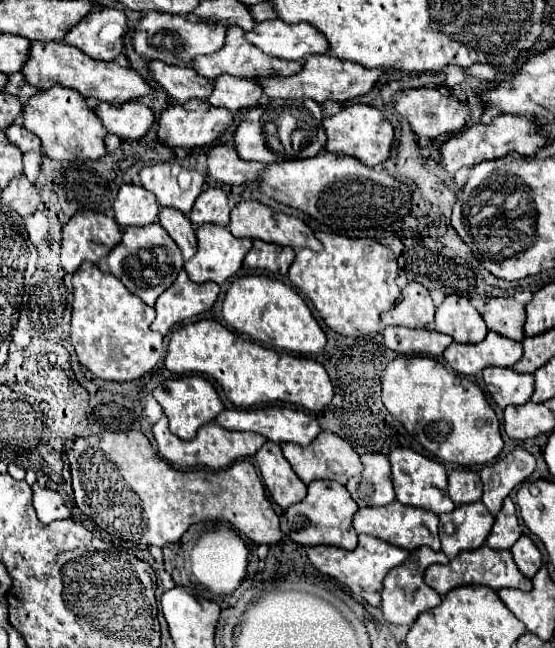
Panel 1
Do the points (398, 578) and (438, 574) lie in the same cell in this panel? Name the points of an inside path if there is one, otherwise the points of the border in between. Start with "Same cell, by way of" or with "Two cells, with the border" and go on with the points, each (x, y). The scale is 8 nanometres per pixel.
Two cells, with the border (442, 598), (437, 591), (431, 589), (425, 583), (424, 574), (429, 565), (447, 564), (450, 560)

